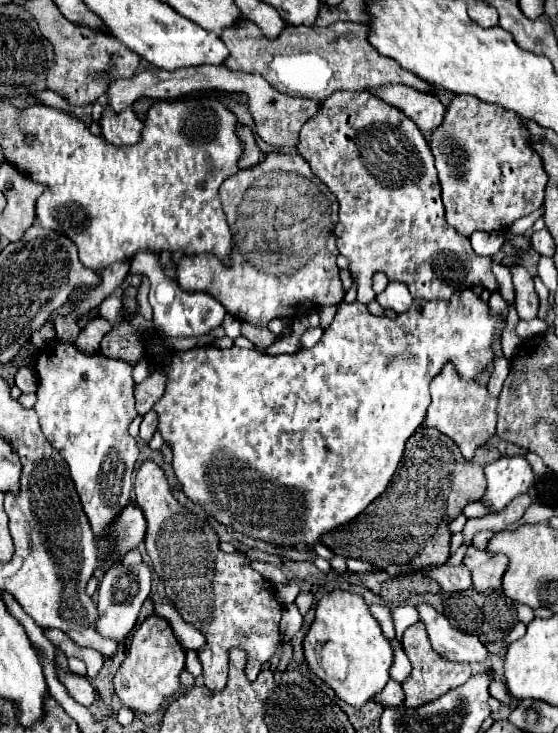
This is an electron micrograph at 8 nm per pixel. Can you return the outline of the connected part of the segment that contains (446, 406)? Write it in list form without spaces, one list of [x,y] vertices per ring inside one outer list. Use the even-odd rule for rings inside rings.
[[[443,368],[441,376],[437,376],[431,382],[431,406],[425,416],[425,426],[437,428],[441,434],[451,438],[463,452],[463,458],[471,460],[475,448],[483,446],[495,434],[495,422],[497,422],[495,408],[497,408],[497,398],[491,398],[485,386],[477,382],[465,384],[453,372],[453,368]]]

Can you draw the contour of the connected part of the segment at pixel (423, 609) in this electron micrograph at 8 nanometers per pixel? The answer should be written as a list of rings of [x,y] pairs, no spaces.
[[[431,604],[415,606],[421,622],[427,626],[429,642],[433,650],[453,662],[483,662],[487,656],[485,646],[473,634],[465,634],[449,624],[449,620],[439,614]]]

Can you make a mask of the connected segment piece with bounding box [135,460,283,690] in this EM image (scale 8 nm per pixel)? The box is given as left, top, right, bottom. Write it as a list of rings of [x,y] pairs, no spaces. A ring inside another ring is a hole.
[[[145,460],[141,468],[137,470],[135,476],[135,502],[141,506],[147,518],[147,534],[145,534],[145,546],[147,554],[151,556],[153,570],[155,574],[163,580],[167,598],[171,604],[181,612],[181,616],[199,628],[207,636],[207,646],[199,650],[201,664],[203,664],[203,678],[205,686],[209,690],[223,690],[229,678],[229,652],[233,648],[239,648],[247,654],[247,664],[245,664],[245,676],[247,680],[255,680],[261,666],[275,654],[281,638],[279,638],[279,620],[281,620],[281,610],[283,606],[275,600],[273,594],[273,584],[267,582],[259,572],[251,570],[249,560],[245,554],[235,552],[235,554],[225,554],[219,550],[219,538],[211,530],[209,522],[203,518],[193,518],[187,508],[183,508],[175,496],[171,494],[171,486],[167,482],[165,472],[153,462]]]

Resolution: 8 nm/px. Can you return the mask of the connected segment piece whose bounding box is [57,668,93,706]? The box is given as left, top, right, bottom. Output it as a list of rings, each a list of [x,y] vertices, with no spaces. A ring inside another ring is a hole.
[[[57,668],[57,670],[59,670],[59,678],[61,678],[61,682],[65,684],[69,696],[75,698],[79,704],[89,706],[89,704],[93,702],[93,686],[87,682],[87,678],[67,674],[67,672],[63,672],[61,668]]]

